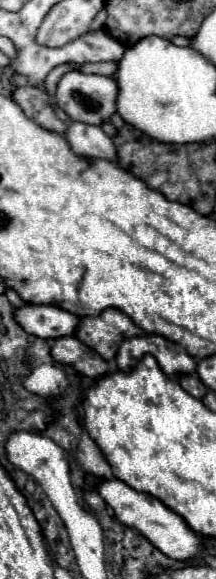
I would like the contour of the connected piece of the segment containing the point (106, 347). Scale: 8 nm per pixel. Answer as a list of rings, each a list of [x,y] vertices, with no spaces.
[[[105,309],[97,317],[83,317],[75,331],[75,337],[95,349],[103,359],[115,359],[123,339],[143,335],[147,333],[117,309]]]

